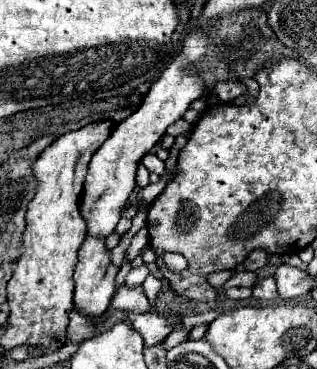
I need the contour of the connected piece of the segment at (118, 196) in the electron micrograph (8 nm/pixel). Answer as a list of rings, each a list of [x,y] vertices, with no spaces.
[[[200,29],[190,33],[184,41],[184,49],[180,57],[176,57],[176,61],[164,69],[160,79],[152,85],[142,107],[136,113],[132,113],[128,119],[118,123],[110,133],[110,137],[94,153],[84,181],[84,193],[80,199],[80,215],[86,221],[88,237],[106,239],[116,229],[120,221],[120,213],[128,205],[128,199],[136,187],[136,171],[140,159],[160,141],[168,125],[178,121],[188,111],[194,99],[202,97],[204,93],[202,81],[194,75],[188,75],[184,67],[200,61],[206,55],[206,49],[208,49],[206,33],[202,33]]]

